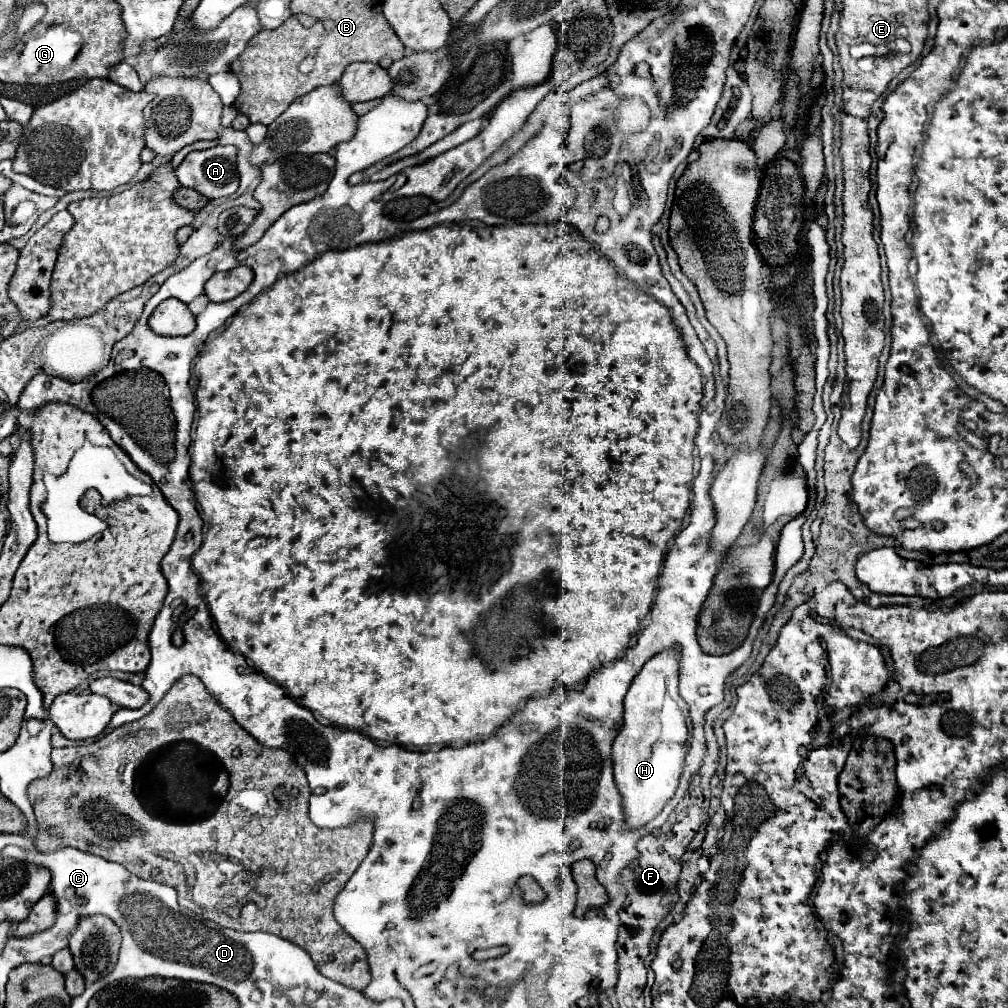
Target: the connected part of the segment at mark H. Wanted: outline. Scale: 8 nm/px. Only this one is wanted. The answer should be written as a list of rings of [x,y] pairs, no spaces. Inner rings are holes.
[[[659,652],[635,676],[625,696],[625,724],[613,742],[613,768],[629,826],[643,826],[655,818],[679,784],[689,736],[689,710],[677,692],[677,676],[677,652]]]

